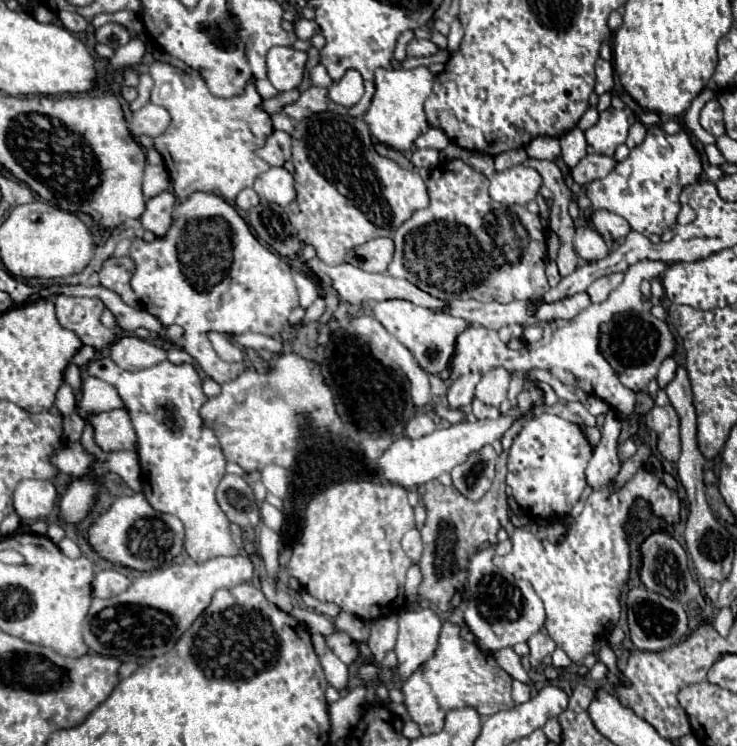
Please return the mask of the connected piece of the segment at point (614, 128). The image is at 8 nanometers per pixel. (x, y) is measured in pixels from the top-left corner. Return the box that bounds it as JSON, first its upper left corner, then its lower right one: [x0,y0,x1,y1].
[586,109,636,155]

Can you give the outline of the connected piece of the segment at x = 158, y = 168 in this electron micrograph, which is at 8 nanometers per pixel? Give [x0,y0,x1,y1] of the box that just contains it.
[142,165,170,199]

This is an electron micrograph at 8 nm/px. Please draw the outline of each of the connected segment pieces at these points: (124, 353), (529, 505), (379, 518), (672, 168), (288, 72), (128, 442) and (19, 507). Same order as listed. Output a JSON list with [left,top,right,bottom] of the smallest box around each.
[[110,337,166,371],[506,413,592,517],[286,481,414,619],[586,125,702,237],[268,47,308,91],[88,409,136,451],[14,479,58,521]]

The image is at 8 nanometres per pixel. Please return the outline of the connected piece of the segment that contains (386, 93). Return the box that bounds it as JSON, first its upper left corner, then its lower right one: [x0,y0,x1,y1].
[364,67,434,151]

